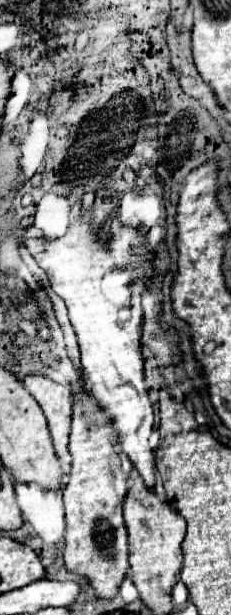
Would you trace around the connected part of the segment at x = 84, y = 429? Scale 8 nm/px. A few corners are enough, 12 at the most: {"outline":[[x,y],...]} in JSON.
{"outline":[[73,405],[65,567],[113,599],[129,573],[129,493],[113,427]]}

